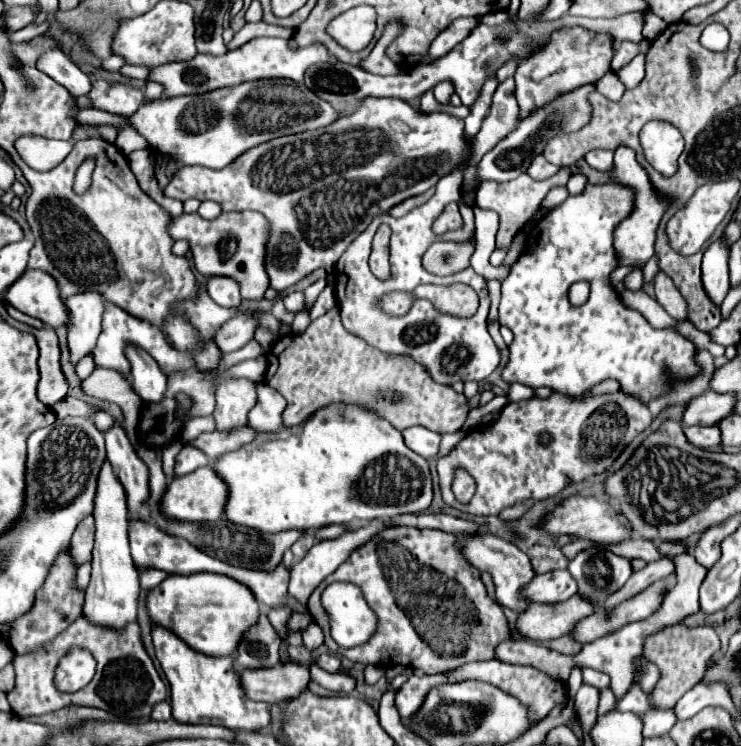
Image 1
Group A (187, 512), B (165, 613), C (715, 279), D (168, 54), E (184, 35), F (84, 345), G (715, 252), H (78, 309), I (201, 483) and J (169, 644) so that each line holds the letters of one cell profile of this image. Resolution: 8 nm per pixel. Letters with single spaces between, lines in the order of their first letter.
A I
B
C G
D E
F H
J

